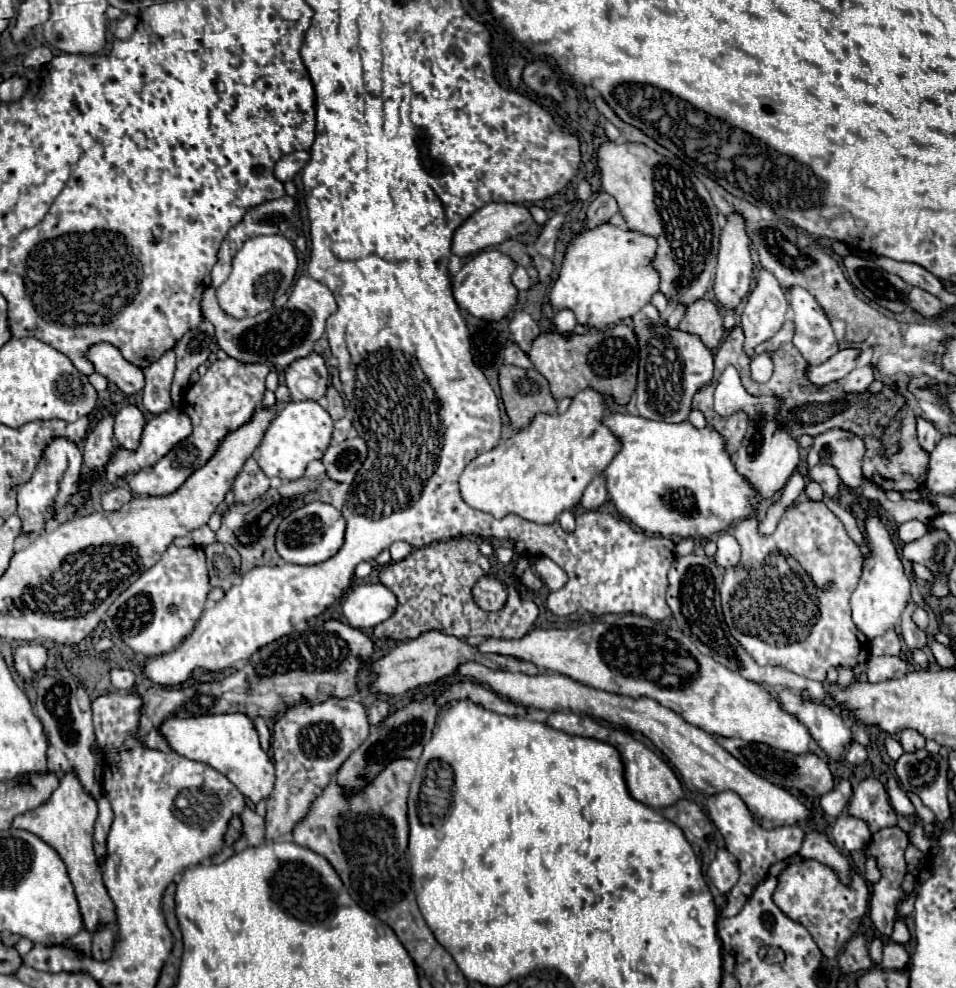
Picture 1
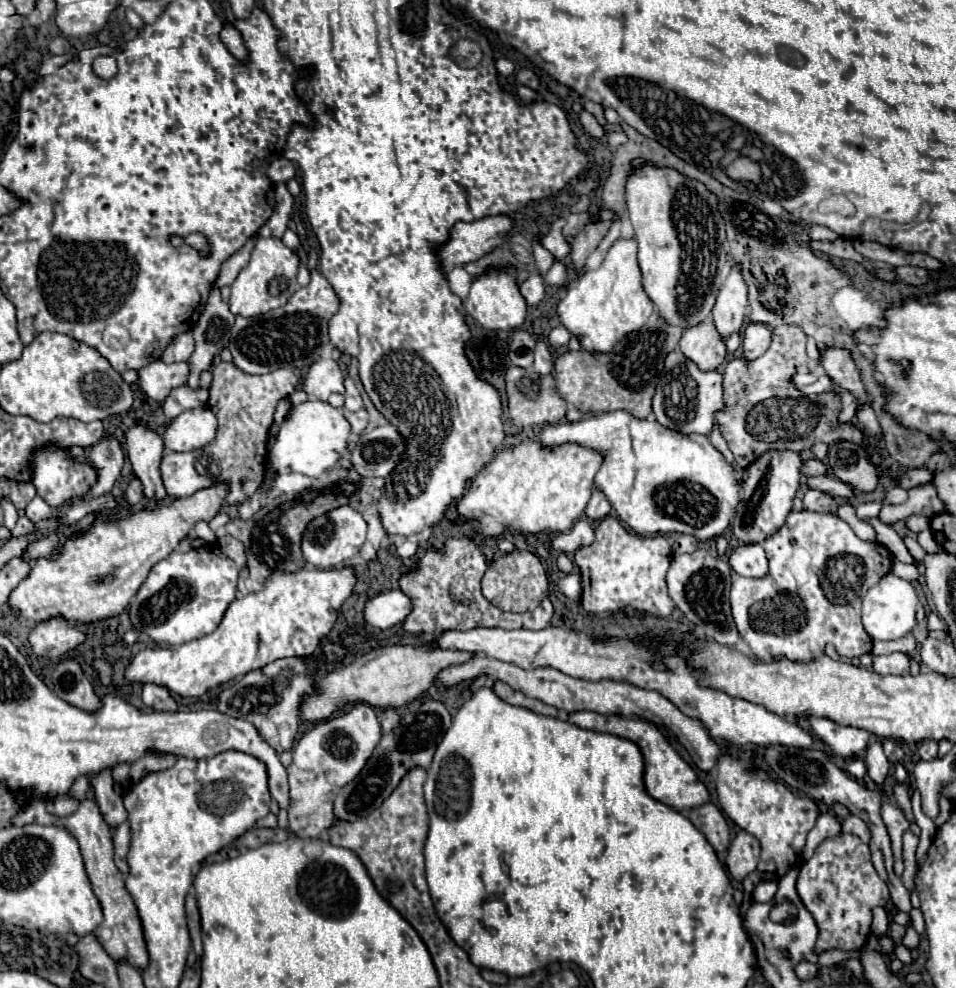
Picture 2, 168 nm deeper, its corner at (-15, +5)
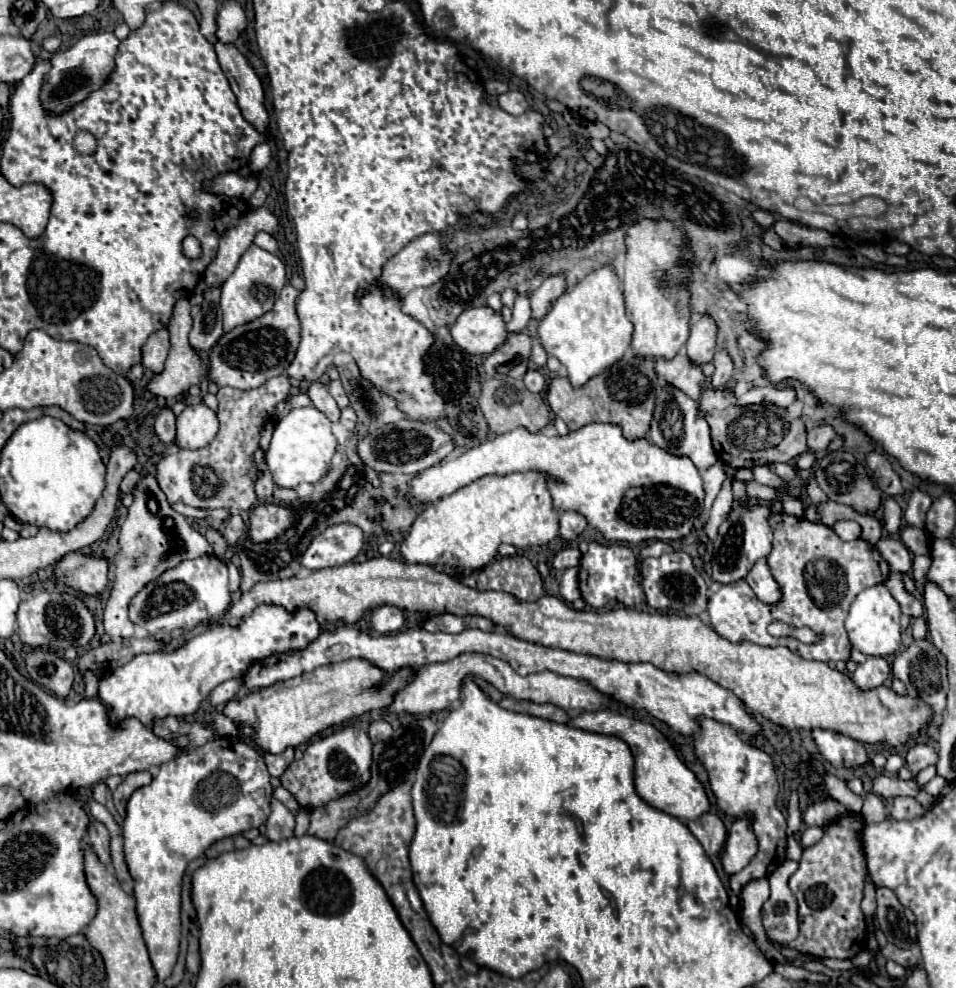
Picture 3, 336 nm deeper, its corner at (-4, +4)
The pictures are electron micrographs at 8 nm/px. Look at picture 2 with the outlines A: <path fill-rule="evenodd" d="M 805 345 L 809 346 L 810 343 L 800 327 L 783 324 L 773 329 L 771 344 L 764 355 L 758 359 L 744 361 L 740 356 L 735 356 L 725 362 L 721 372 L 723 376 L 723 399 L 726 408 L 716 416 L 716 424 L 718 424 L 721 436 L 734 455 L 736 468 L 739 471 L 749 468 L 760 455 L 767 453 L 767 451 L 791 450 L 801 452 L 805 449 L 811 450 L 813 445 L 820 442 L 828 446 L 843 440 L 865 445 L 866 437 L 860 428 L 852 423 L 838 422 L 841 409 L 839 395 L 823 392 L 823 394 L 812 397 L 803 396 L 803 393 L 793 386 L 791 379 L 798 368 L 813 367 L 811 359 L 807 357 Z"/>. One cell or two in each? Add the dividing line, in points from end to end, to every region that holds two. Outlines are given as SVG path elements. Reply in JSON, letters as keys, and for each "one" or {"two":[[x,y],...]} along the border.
{"A":"one"}

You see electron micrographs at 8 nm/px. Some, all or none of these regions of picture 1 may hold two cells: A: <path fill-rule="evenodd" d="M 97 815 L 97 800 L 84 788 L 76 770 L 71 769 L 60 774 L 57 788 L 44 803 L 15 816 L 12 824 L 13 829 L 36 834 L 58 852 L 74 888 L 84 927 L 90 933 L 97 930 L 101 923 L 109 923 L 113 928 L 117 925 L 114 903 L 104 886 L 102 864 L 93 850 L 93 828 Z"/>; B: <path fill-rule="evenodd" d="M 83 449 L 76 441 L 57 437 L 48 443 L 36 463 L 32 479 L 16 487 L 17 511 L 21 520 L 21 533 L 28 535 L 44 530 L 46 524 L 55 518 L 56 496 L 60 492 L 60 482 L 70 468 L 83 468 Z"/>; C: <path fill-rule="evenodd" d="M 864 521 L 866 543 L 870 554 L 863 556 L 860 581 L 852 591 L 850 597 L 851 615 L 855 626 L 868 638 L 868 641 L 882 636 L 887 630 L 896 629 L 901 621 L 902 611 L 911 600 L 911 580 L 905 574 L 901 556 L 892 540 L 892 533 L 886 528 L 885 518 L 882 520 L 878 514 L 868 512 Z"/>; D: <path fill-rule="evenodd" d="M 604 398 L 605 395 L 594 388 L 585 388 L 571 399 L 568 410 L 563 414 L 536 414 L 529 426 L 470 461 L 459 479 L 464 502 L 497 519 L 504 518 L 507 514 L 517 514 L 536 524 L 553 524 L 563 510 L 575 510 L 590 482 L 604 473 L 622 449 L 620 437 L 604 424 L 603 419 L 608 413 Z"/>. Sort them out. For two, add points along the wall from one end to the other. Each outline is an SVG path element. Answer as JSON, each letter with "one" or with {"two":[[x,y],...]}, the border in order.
{"A":"one","B":"one","C":"one","D":"one"}

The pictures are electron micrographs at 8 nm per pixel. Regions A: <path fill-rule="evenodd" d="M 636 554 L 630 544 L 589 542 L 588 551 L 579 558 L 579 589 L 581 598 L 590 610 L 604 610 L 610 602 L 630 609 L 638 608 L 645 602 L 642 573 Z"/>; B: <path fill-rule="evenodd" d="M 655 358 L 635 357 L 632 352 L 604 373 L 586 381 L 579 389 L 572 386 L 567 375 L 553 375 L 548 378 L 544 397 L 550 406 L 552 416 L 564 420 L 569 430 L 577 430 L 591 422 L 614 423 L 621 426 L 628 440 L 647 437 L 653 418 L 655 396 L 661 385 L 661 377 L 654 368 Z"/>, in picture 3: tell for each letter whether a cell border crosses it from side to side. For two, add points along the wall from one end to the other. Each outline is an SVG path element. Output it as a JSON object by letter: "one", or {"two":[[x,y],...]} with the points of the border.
{"A":"one","B":"one"}

